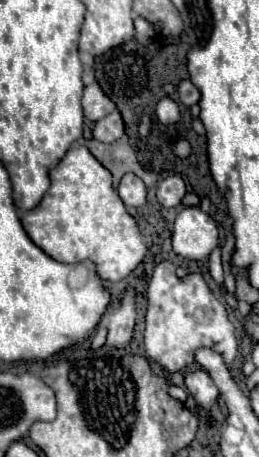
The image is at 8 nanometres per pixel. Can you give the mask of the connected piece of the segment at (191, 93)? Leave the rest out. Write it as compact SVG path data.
M183 80L183 82L179 84L179 98L181 98L181 102L183 102L185 106L193 106L193 104L199 102L201 92L199 92L197 86L193 86L191 80Z

